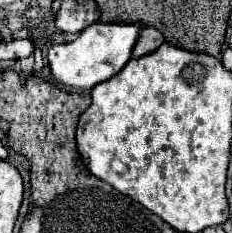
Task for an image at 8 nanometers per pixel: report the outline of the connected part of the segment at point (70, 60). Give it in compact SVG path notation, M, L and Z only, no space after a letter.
M93 22L85 28L71 44L55 44L49 48L49 64L53 76L67 84L81 90L91 90L95 84L109 80L129 62L133 46L143 30L143 24L103 24Z

